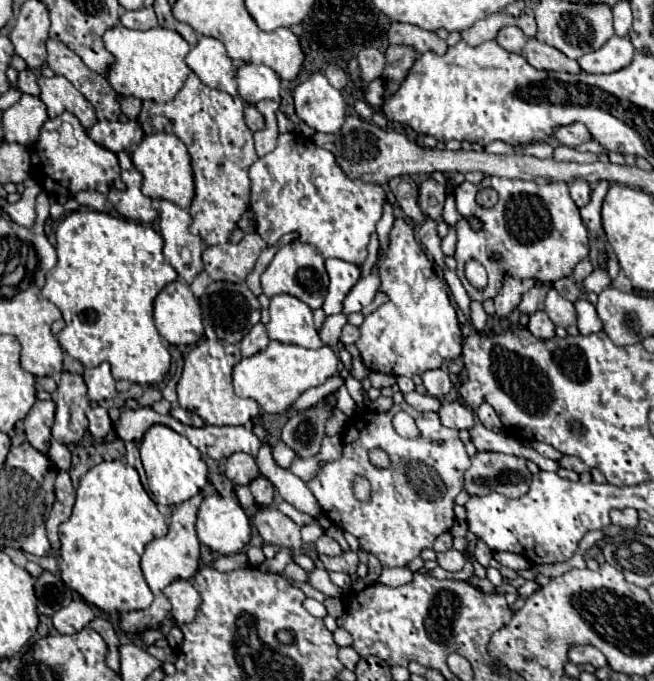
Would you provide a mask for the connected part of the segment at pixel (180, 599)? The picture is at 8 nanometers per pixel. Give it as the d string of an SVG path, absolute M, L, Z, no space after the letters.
M174 580L168 588L164 588L164 594L172 604L172 616L178 624L188 624L194 620L200 606L200 594L190 580Z

